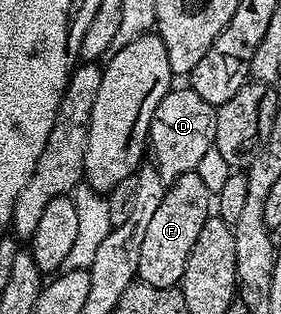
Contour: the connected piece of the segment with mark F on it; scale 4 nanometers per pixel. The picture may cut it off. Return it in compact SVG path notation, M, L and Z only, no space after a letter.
M190 170L177 176L174 182L164 189L161 204L153 215L145 240L141 243L141 256L137 259L137 278L153 288L178 287L183 280L185 264L189 264L189 252L201 233L201 224L213 210L213 190L207 187L202 173Z

